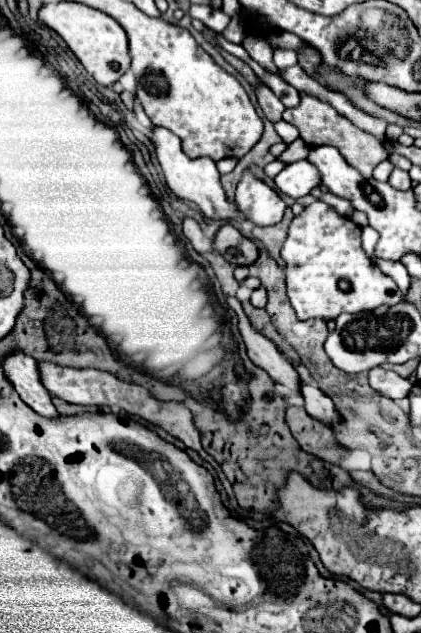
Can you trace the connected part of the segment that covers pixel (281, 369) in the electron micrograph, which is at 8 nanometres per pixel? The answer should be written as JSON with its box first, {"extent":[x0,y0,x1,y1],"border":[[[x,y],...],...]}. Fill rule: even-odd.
{"extent":[227,298,301,390],"border":[[[227,298],[227,304],[239,316],[239,332],[241,332],[241,338],[245,342],[247,356],[251,358],[251,362],[255,362],[259,368],[263,368],[275,382],[285,384],[293,390],[299,390],[299,382],[301,382],[299,374],[287,362],[287,358],[277,350],[277,346],[251,326],[249,318],[245,316],[245,312],[241,308],[241,302],[237,298]]]}

